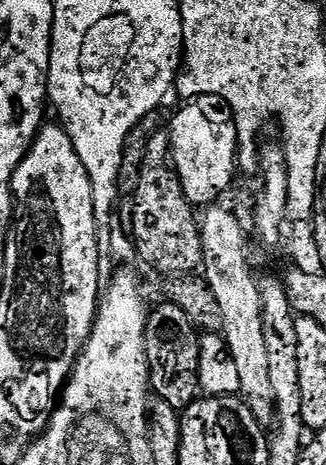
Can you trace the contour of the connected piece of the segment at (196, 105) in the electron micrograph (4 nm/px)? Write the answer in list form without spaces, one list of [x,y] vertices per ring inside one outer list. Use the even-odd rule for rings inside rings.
[[[199,96],[191,99],[170,120],[168,135],[170,137],[170,158],[178,182],[186,195],[187,202],[192,206],[210,206],[215,203],[217,196],[222,196],[230,188],[234,180],[238,162],[238,131],[234,125],[234,116],[230,109],[222,103],[218,96]]]

